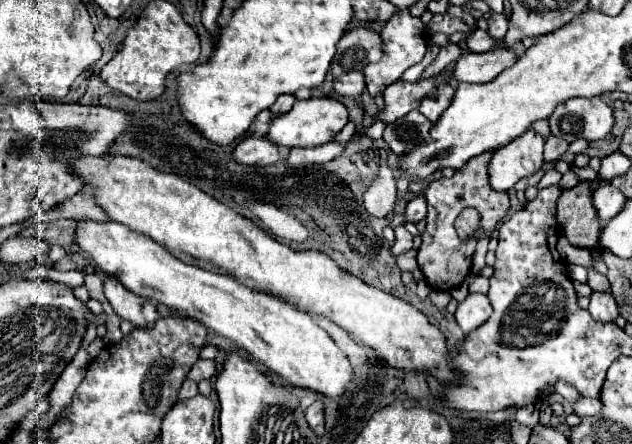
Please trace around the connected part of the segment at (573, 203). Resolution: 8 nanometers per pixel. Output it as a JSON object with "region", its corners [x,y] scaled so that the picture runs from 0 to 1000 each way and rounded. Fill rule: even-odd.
{"region":[[[916,410],[891,428],[881,455],[881,491],[891,532],[907,554],[945,559],[951,532],[951,495],[938,464],[938,410]]]}

